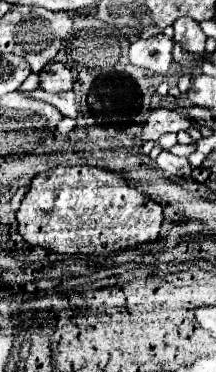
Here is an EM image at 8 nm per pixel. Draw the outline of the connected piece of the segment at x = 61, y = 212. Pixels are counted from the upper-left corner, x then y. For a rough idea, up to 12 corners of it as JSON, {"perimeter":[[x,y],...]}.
{"perimeter":[[58,166],[16,218],[32,246],[110,254],[154,242],[162,208],[116,172]]}

